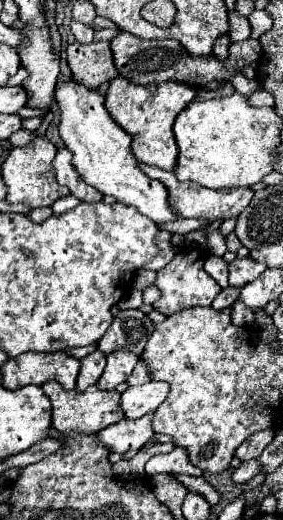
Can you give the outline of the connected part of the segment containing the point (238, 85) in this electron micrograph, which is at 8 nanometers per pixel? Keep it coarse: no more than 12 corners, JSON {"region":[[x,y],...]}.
{"region":[[238,71],[231,79],[236,93],[250,97],[260,89],[259,82]]}

